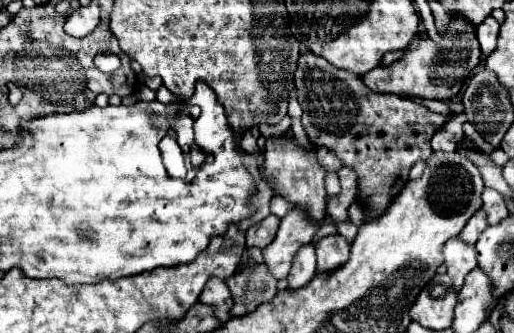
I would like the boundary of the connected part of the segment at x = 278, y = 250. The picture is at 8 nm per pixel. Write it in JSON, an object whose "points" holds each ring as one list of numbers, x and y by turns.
{"points":[[300,208,288,210,288,214,280,222,280,230,274,242,262,250,264,264,268,266,270,274,276,280,282,280,288,276,294,254,298,252,300,246,312,242,312,236,316,230,318,230,318,224,312,224,306,218,306,212,302,212]]}

